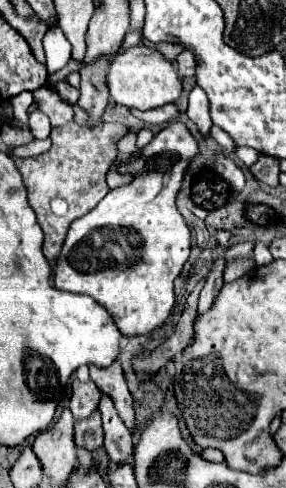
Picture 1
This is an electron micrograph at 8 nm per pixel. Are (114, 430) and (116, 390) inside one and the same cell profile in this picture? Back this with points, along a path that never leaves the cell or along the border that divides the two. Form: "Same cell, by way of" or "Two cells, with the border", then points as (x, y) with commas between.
Two cells, with the border (102, 395), (108, 396), (113, 401), (119, 418), (127, 426), (129, 432), (135, 436)

